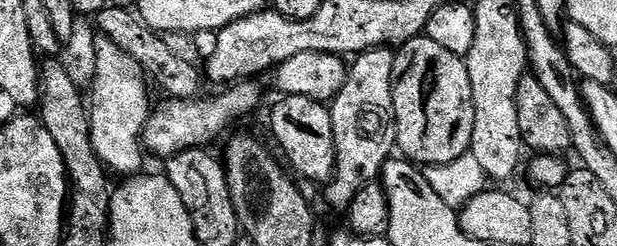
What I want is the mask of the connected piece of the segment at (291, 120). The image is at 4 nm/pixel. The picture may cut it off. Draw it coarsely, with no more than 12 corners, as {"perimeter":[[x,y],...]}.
{"perimeter":[[289,94],[271,110],[271,134],[300,179],[330,182],[330,109]]}

